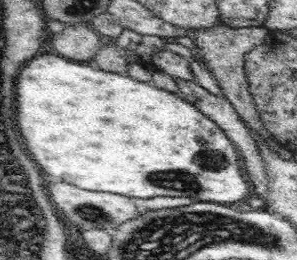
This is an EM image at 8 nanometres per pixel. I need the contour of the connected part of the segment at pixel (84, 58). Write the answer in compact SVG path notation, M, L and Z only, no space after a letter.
M73 23L61 36L53 38L53 48L65 58L87 63L96 56L101 42L90 26Z

